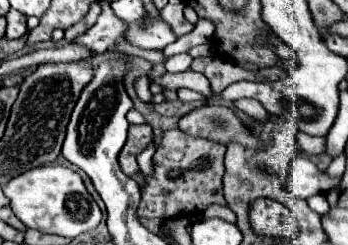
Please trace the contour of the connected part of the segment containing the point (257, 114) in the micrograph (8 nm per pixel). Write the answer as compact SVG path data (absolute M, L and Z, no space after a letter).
M247 98L247 100L235 100L233 104L235 104L237 110L245 112L245 114L251 116L251 118L259 118L259 120L267 118L267 110L265 110L257 100L249 100L249 98Z

